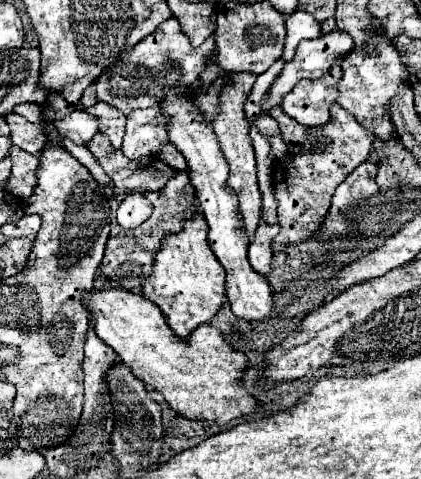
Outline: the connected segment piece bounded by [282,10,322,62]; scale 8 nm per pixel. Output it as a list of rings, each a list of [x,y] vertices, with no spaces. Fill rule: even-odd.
[[[296,10],[294,14],[290,14],[286,18],[286,30],[288,30],[288,34],[286,34],[286,44],[284,44],[284,54],[282,54],[284,62],[293,59],[302,39],[314,39],[322,34],[320,22],[302,10]]]

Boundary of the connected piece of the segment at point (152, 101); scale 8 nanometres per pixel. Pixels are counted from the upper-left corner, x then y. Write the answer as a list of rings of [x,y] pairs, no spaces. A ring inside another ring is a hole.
[[[174,18],[162,22],[150,36],[140,40],[132,50],[122,54],[118,60],[114,60],[96,80],[96,98],[100,102],[106,102],[114,108],[118,108],[124,114],[130,114],[138,108],[150,108],[160,104],[162,100],[162,86],[164,76],[168,72],[168,58],[178,62],[182,70],[182,84],[190,86],[198,80],[198,72],[206,66],[206,56],[216,54],[216,40],[210,36],[206,44],[192,48],[186,36],[182,36],[182,28],[178,28],[178,22]]]

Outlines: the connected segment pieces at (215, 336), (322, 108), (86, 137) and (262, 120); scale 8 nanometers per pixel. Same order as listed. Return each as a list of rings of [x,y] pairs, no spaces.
[[[116,284],[100,292],[90,292],[86,306],[94,316],[96,334],[114,348],[136,378],[142,378],[158,390],[178,414],[224,426],[234,418],[262,410],[262,406],[246,394],[246,388],[240,386],[240,376],[246,372],[246,356],[230,348],[216,328],[202,324],[182,340],[170,330],[166,316],[154,302]]]
[[[340,58],[320,80],[300,80],[290,94],[282,98],[282,110],[302,126],[326,124],[330,104],[336,102],[336,84],[342,78]]]
[[[78,110],[78,112],[68,114],[62,120],[56,120],[54,126],[62,138],[68,138],[76,144],[88,144],[98,132],[98,118],[90,116],[84,110]]]
[[[260,116],[254,124],[260,128],[260,132],[262,132],[264,136],[280,136],[278,122],[276,122],[272,116]]]

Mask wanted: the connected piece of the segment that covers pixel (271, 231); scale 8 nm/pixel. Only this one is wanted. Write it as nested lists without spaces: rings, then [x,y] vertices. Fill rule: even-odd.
[[[260,220],[256,234],[250,240],[248,246],[248,260],[252,264],[252,268],[260,274],[268,274],[270,272],[270,260],[272,260],[272,238],[278,234],[280,226],[278,224],[266,224],[264,220]]]

